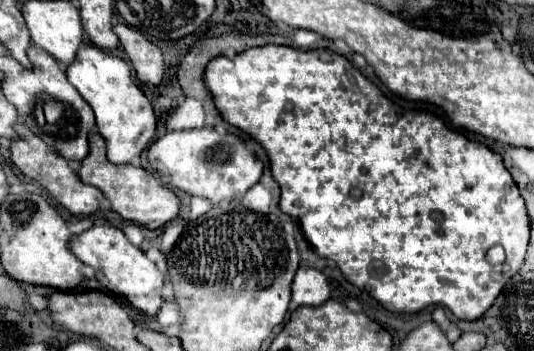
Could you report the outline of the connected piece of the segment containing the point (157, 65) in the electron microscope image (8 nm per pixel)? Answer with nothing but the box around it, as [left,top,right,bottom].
[113,25,165,85]

